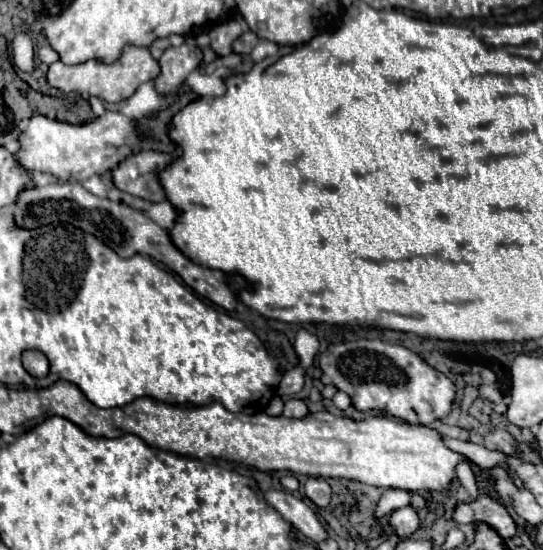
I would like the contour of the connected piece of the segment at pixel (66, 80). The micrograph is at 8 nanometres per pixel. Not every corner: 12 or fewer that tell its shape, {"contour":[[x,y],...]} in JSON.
{"contour":[[145,47],[111,65],[53,63],[47,83],[107,103],[129,99],[159,77]]}

